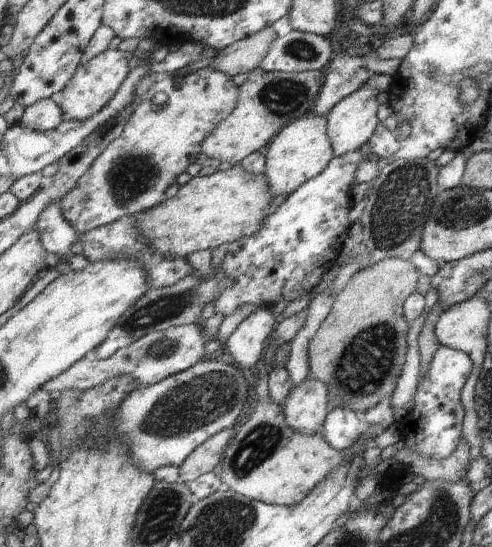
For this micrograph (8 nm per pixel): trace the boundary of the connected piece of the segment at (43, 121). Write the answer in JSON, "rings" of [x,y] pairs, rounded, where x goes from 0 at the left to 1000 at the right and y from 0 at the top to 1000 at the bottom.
{"rings":[[[104,179],[75,185],[73,190],[51,197],[41,225],[69,239],[102,239],[114,236],[128,221],[128,199]]]}

